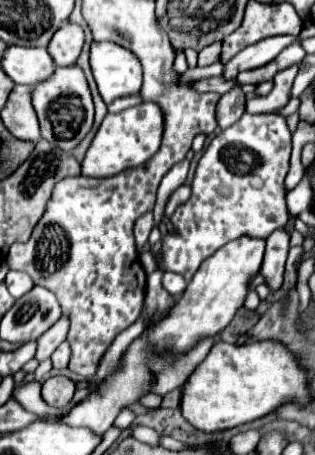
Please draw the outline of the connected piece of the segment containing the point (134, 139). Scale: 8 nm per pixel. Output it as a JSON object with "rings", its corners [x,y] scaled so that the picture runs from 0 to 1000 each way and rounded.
{"rings":[[[454,222],[371,253],[340,248],[270,336],[270,349],[257,354],[257,385],[321,389],[321,376],[390,376],[410,367],[454,363],[505,327],[511,297],[517,297],[517,244],[511,235],[498,235],[498,226]]]}

